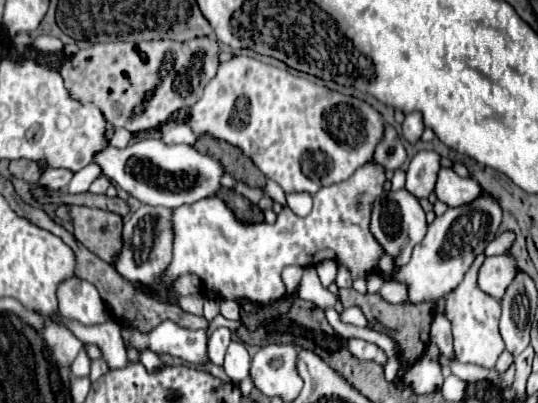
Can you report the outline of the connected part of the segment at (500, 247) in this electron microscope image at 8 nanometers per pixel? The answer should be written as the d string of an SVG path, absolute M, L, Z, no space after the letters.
M509 232L499 234L493 242L489 242L489 244L487 244L485 256L495 256L495 254L505 254L505 252L509 252L511 242L513 242L513 236L511 236Z

